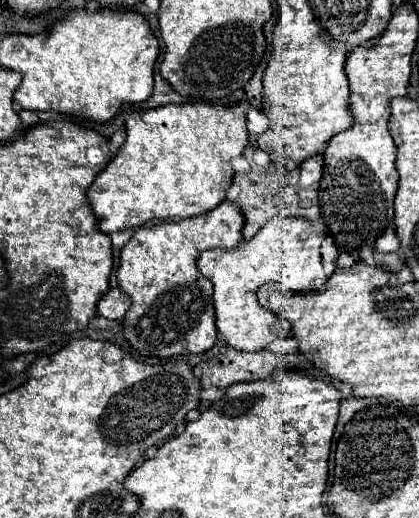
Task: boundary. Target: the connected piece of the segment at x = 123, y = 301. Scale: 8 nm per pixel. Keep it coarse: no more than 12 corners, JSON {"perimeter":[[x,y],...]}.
{"perimeter":[[117,287],[101,297],[97,311],[123,319],[131,297]]}

